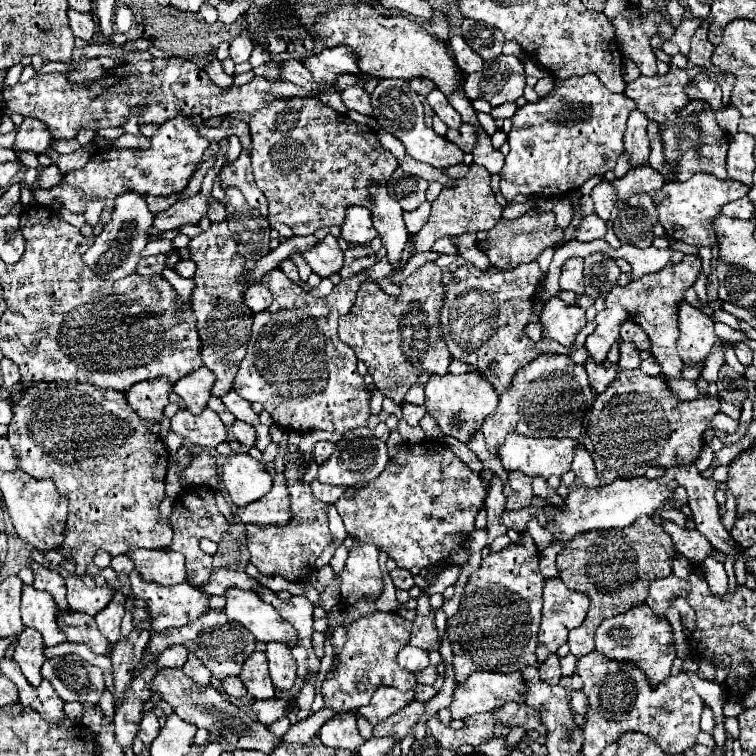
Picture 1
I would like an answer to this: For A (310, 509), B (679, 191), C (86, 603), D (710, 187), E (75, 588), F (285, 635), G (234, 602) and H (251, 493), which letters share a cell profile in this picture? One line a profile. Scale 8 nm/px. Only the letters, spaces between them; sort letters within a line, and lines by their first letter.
A
B D
C E
F G
H

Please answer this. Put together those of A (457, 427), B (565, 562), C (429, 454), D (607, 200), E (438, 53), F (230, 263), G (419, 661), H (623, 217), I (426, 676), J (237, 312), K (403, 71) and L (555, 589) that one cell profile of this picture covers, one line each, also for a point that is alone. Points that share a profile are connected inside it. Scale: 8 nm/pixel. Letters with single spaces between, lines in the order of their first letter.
A
B
C
D
E K
F J
G
H
I
L

